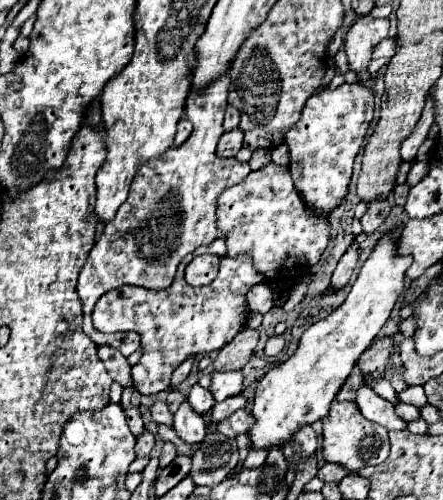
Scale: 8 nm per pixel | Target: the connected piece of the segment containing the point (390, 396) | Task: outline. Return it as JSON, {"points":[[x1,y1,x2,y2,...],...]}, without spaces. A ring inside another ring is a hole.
{"points":[[380,379,378,383,376,383,376,387,374,387,374,391,380,395,380,397,384,397,384,399,388,399,390,403,400,403,398,401,398,397,396,397,396,391,394,391,394,387,386,381,386,379]]}

